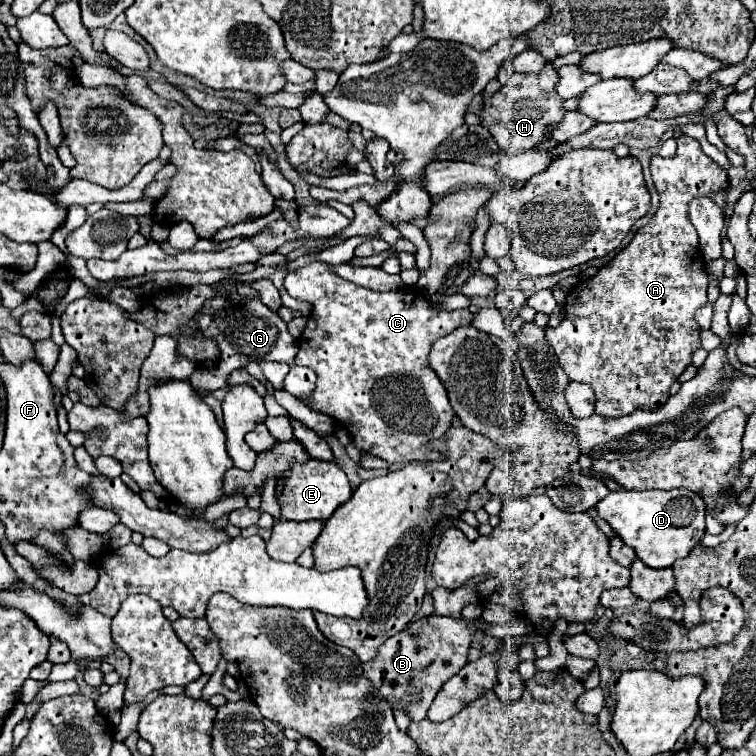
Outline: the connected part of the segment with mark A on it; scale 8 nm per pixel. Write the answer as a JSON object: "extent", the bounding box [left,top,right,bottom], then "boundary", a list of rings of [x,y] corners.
{"extent":[545,135,729,417],"boundary":[[[679,135],[677,137],[677,153],[675,157],[671,159],[663,159],[659,155],[653,155],[651,159],[651,175],[653,175],[653,183],[659,191],[659,209],[657,213],[653,215],[653,219],[643,225],[637,235],[633,237],[633,241],[615,255],[615,259],[603,267],[595,277],[591,279],[583,279],[579,281],[569,293],[567,293],[567,303],[565,303],[565,317],[563,321],[555,327],[555,329],[547,329],[545,331],[545,339],[549,341],[549,345],[555,349],[557,357],[559,357],[559,363],[561,367],[565,369],[567,377],[571,381],[581,381],[581,383],[589,383],[597,395],[597,403],[595,403],[595,413],[603,415],[603,417],[621,417],[621,415],[629,415],[633,413],[635,409],[659,409],[667,399],[669,399],[669,389],[671,385],[675,383],[675,379],[685,371],[685,367],[691,363],[691,353],[701,347],[701,341],[699,341],[699,325],[695,323],[693,315],[695,311],[705,305],[707,301],[707,283],[709,283],[709,277],[705,273],[705,261],[701,257],[701,251],[699,251],[699,243],[697,243],[697,231],[693,229],[691,221],[689,221],[689,215],[687,215],[687,205],[693,197],[709,197],[711,193],[715,191],[723,191],[729,187],[729,181],[727,181],[727,171],[723,167],[719,167],[711,157],[707,157],[703,151],[701,151],[701,145],[697,139],[691,139],[687,135]]]}

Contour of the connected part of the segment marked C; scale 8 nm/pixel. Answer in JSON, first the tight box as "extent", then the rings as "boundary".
{"extent":[283,261,473,467],"boundary":[[[313,261],[297,271],[287,273],[283,285],[291,297],[309,301],[313,305],[309,321],[299,337],[295,363],[309,365],[317,373],[317,387],[307,397],[299,397],[299,401],[313,411],[325,413],[335,419],[351,433],[357,449],[377,455],[389,465],[401,467],[409,461],[437,459],[439,455],[435,451],[429,451],[425,443],[443,437],[443,433],[453,423],[455,411],[447,399],[443,383],[427,365],[427,355],[435,339],[445,337],[457,327],[469,325],[473,313],[469,309],[431,309],[425,297],[419,295],[417,287],[387,293],[359,287],[351,281],[341,279],[337,273],[331,271],[331,265],[323,261]]]}

